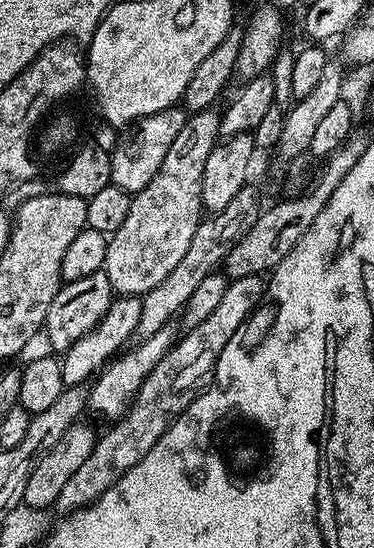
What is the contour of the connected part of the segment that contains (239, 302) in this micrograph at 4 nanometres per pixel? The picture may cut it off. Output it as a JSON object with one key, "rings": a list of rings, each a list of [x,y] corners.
{"rings":[[[257,275],[230,280],[225,286],[225,305],[215,307],[215,311],[211,311],[211,315],[207,315],[203,323],[188,330],[184,334],[186,337],[174,349],[166,348],[157,366],[139,387],[137,398],[129,405],[125,416],[109,427],[105,434],[102,432],[98,436],[83,467],[79,467],[79,471],[75,471],[71,479],[67,479],[63,491],[59,491],[56,508],[62,509],[62,514],[72,515],[85,506],[92,505],[98,494],[109,489],[128,469],[135,467],[135,463],[139,463],[139,459],[143,459],[143,455],[147,455],[151,447],[155,447],[155,443],[172,425],[173,420],[212,382],[213,369],[217,366],[223,347],[227,347],[237,328],[245,324],[266,292],[266,282],[261,280]]]}

